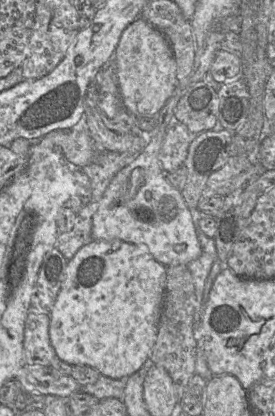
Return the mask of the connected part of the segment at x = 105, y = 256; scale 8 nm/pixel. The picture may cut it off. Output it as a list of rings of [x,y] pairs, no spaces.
[[[93,240],[82,246],[76,254],[68,260],[65,279],[56,299],[55,305],[49,314],[49,337],[57,358],[70,365],[90,366],[97,370],[101,375],[113,379],[123,379],[133,375],[135,372],[140,370],[144,363],[149,359],[150,353],[156,341],[165,286],[166,266],[155,260],[148,251],[147,247],[144,245],[136,245],[122,240]]]

